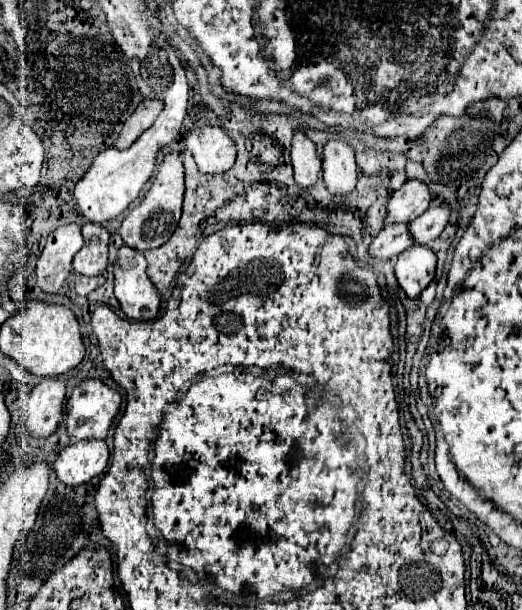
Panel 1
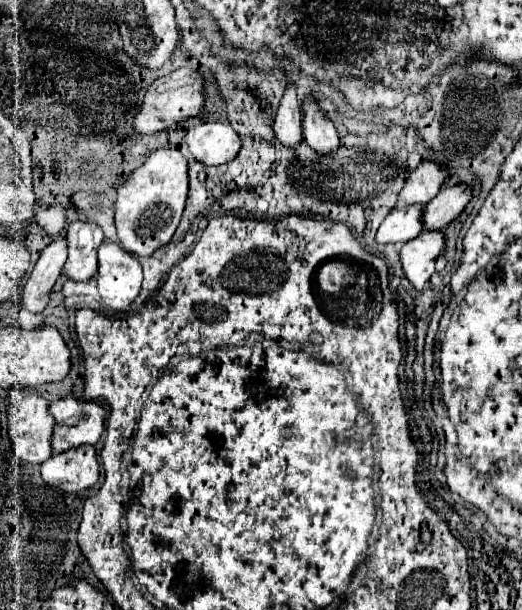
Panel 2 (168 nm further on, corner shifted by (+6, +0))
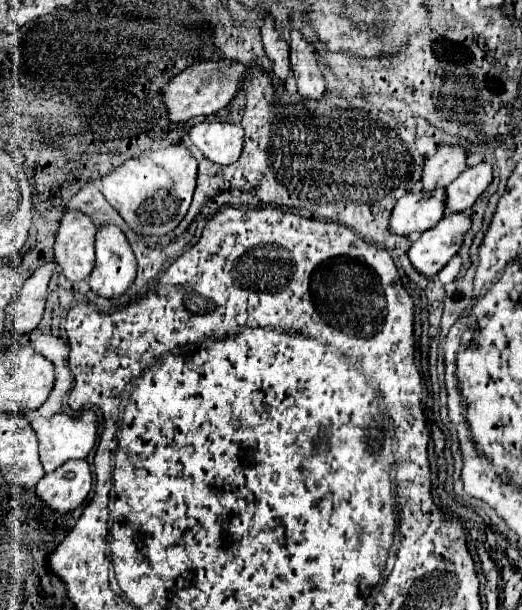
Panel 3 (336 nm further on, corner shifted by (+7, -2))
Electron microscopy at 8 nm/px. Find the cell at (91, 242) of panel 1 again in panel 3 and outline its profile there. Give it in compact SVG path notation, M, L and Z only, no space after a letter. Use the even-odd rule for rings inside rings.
M65 210L65 214L61 216L53 248L55 248L55 262L61 266L69 282L79 282L89 278L89 272L93 270L93 260L95 260L95 248L93 248L95 232L97 232L97 226L91 222L89 216L85 216L79 210Z

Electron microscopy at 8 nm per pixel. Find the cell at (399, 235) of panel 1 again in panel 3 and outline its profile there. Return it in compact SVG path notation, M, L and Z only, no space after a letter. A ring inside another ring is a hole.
M445 188L405 194L393 208L391 232L415 238L433 228L445 216L445 198Z

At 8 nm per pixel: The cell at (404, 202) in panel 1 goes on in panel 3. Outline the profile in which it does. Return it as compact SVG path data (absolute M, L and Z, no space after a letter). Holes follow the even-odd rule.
M439 146L435 156L425 160L423 168L423 188L449 186L467 168L467 148L465 146Z

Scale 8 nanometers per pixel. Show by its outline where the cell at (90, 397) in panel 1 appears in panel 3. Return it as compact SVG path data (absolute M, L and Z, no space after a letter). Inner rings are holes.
M83 412L81 418L71 418L67 414L55 414L49 420L47 418L35 418L31 422L33 430L37 432L37 440L39 440L39 458L41 464L45 468L45 472L53 472L57 470L61 464L65 464L67 460L77 460L77 458L87 458L87 454L91 452L95 438L97 438L97 422L95 422L95 414L93 412Z

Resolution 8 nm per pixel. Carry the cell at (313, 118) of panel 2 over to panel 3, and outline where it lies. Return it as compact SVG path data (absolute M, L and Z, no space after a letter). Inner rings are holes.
M291 32L291 70L297 80L297 92L309 100L319 102L325 92L325 80L319 70L319 56L307 40L303 40L301 32Z

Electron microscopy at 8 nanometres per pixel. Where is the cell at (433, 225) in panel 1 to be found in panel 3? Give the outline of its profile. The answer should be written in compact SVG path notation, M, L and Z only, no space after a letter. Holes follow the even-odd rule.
M479 162L467 168L447 186L447 212L465 212L475 200L487 190L493 180L493 166L489 162Z

